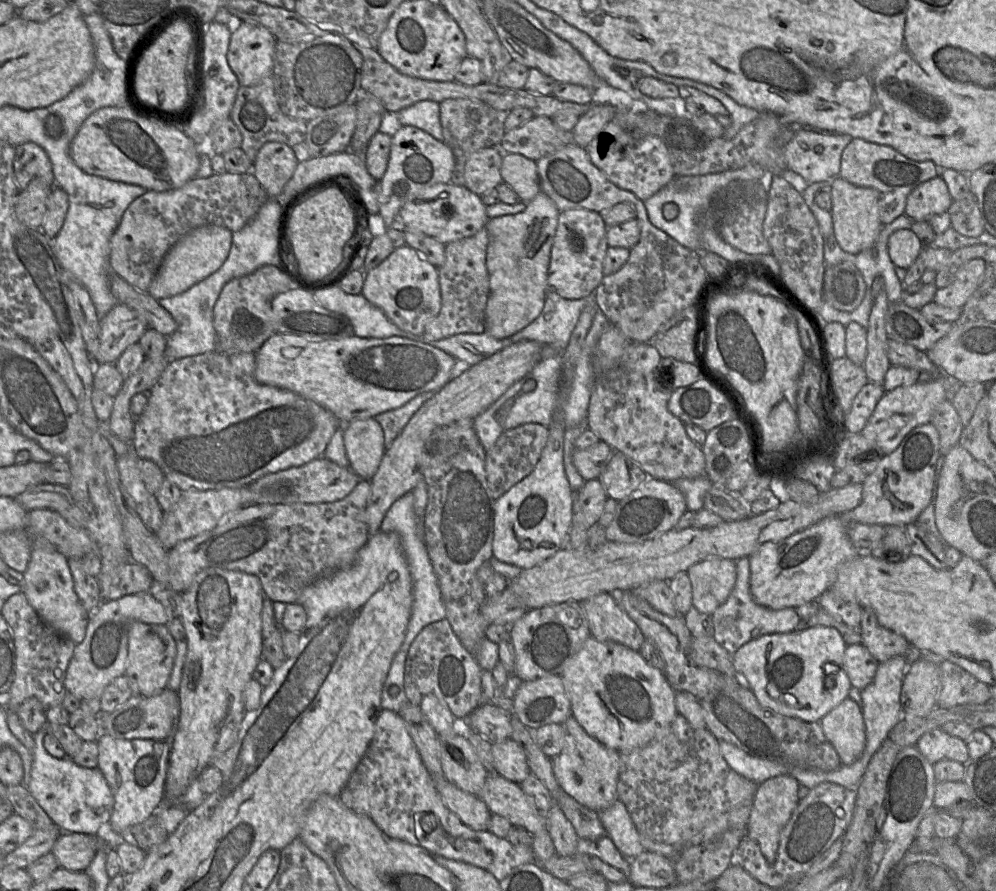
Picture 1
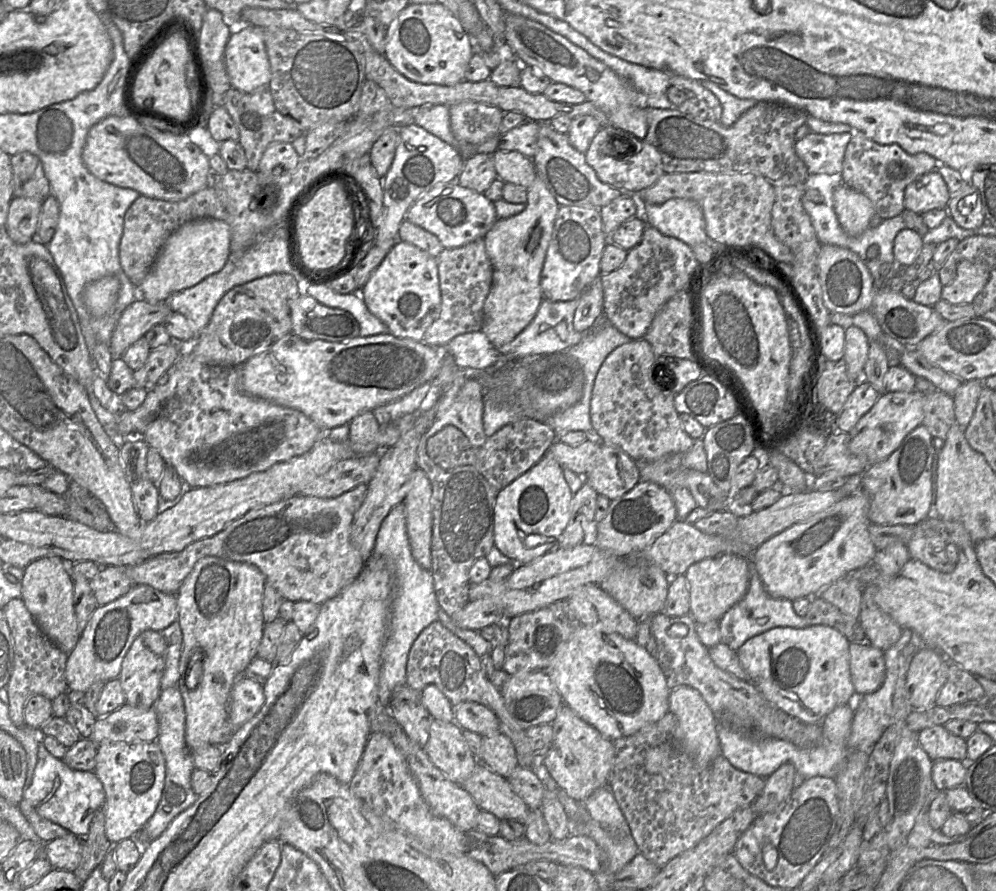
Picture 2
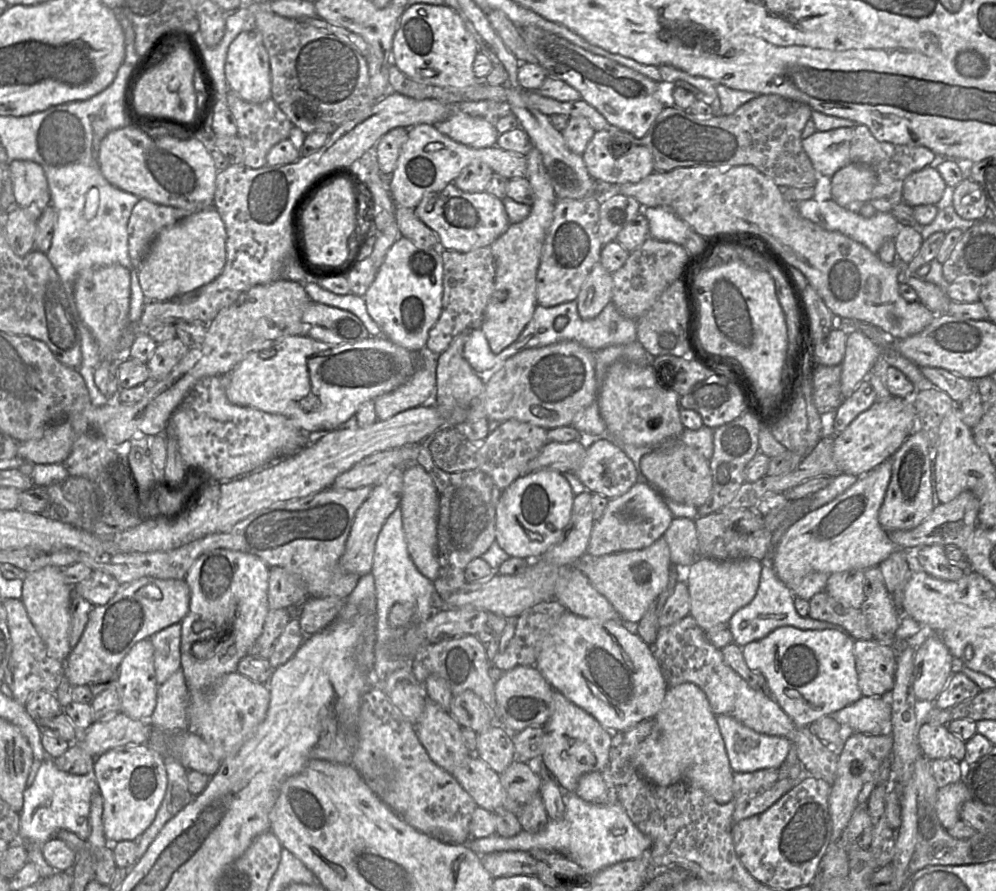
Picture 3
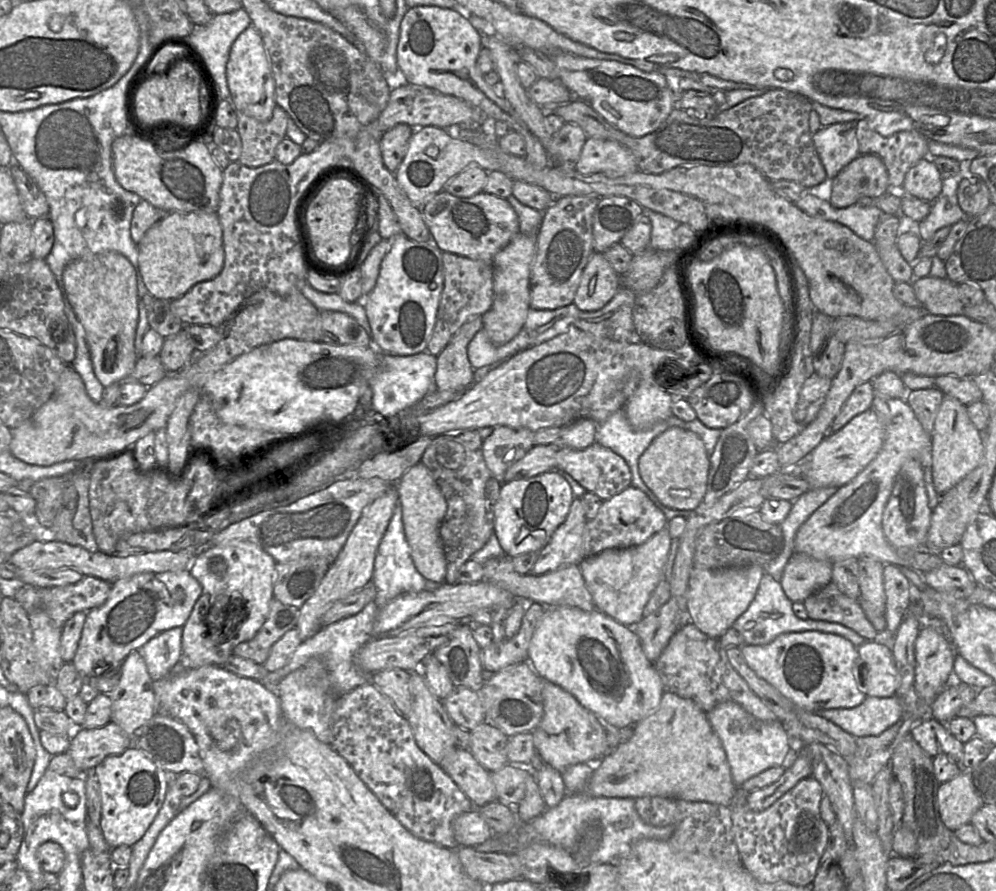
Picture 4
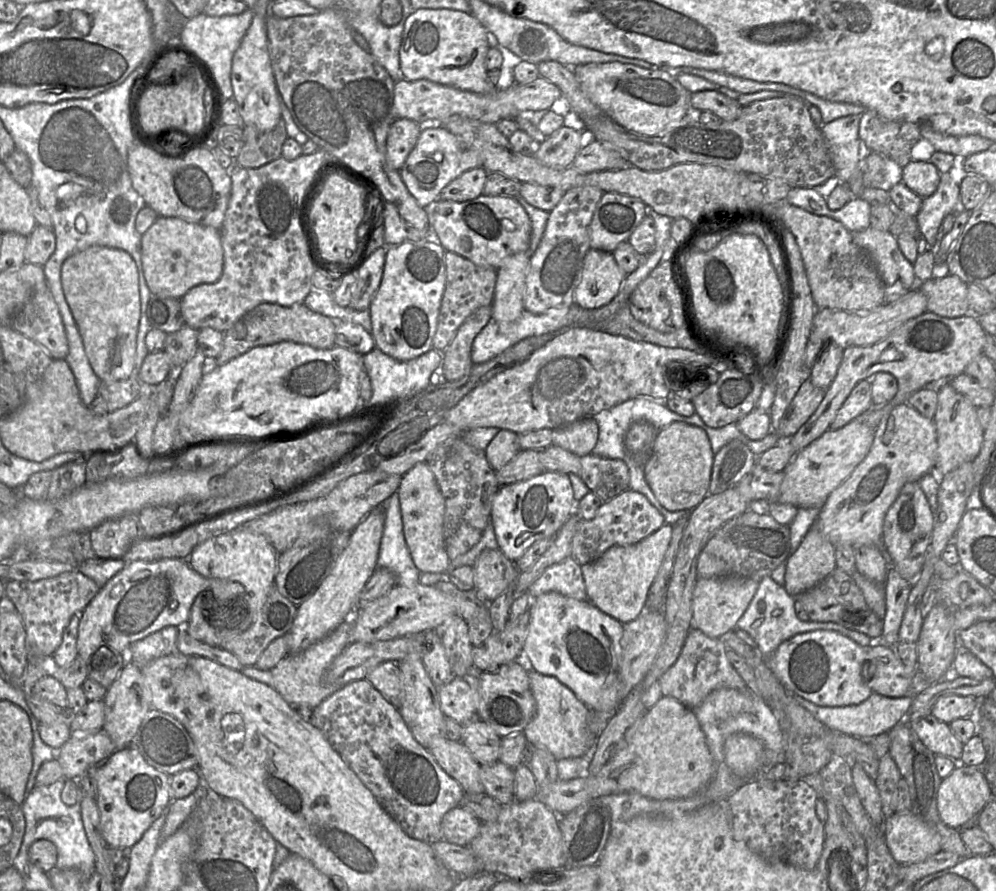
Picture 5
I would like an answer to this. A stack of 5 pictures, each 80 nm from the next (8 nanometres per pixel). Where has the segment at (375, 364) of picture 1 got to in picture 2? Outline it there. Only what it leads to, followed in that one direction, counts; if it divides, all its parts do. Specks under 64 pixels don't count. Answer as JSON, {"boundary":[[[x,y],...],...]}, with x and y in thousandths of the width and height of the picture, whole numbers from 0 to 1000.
{"boundary":[[[391,374],[346,384],[304,382],[290,375],[250,402],[241,412],[242,426],[251,443],[300,460],[328,485],[434,429],[443,413],[444,395]]]}

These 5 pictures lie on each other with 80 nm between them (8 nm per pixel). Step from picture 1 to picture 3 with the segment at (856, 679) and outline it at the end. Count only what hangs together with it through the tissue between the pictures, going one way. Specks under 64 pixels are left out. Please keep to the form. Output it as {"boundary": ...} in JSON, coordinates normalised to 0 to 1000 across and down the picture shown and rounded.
{"boundary":[[[859,718],[856,725],[861,770],[868,782],[895,778],[900,755],[900,737],[895,726],[880,718]]]}

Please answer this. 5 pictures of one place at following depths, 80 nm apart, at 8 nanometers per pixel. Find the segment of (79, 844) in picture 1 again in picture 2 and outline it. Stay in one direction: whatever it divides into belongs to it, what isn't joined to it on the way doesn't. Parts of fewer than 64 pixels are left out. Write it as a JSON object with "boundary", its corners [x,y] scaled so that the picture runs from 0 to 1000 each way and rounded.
{"boundary":[[[67,935],[43,947],[42,958],[50,967],[52,975],[74,979],[81,965],[83,942]]]}

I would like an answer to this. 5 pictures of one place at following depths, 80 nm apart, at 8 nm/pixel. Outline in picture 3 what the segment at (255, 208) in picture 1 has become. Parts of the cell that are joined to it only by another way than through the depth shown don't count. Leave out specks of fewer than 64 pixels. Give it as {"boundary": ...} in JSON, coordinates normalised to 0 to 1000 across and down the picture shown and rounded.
{"boundary":[[[140,223],[128,250],[129,285],[139,302],[158,263],[169,254],[194,240],[193,237],[157,229]]]}

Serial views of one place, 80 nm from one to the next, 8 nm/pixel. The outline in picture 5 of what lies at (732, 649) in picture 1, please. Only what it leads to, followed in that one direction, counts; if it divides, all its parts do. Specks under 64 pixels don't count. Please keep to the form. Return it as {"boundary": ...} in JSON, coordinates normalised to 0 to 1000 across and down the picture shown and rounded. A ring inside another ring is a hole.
{"boundary":[[[770,646],[763,652],[756,672],[754,673],[748,688],[741,696],[739,704],[750,709],[758,718],[760,728],[765,737],[774,736],[784,722],[795,716],[796,714],[818,707],[841,709],[855,717],[863,725],[872,725],[874,721],[873,715],[863,709],[853,707],[843,700],[837,698],[804,697],[798,688],[798,673],[798,670],[793,669],[787,659],[780,655],[773,646]],[[763,675],[768,676],[768,685],[766,687],[763,687],[760,682],[760,678]]]}

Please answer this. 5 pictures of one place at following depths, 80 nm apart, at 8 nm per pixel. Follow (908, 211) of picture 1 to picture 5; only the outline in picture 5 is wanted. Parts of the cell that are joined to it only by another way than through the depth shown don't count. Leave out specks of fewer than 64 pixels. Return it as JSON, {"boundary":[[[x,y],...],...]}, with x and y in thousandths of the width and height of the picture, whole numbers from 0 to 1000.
{"boundary":[[[915,181],[907,189],[906,204],[925,222],[935,220],[944,202],[945,194],[934,181]]]}

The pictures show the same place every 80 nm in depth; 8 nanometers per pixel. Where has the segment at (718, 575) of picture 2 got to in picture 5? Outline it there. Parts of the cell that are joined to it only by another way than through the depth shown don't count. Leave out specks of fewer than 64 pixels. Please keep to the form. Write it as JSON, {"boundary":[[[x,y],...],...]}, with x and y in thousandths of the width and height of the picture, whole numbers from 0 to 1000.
{"boundary":[[[744,648],[701,649],[695,670],[695,703],[715,717],[722,717],[738,707],[741,696],[748,688],[756,672],[762,653]]]}

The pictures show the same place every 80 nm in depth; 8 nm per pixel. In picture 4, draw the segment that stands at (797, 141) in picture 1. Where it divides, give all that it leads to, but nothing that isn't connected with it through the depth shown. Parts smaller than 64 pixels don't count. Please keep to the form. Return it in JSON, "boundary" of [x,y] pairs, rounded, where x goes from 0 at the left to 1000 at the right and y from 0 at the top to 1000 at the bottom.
{"boundary":[[[859,136],[838,138],[825,141],[815,152],[830,200],[836,201],[847,186],[863,174],[859,140]]]}

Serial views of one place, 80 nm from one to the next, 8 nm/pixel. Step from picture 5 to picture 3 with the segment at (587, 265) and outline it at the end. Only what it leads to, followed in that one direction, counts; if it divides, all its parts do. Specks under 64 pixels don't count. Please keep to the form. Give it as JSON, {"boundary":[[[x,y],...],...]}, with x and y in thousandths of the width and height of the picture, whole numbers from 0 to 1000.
{"boundary":[[[599,294],[586,314],[580,332],[579,349],[585,359],[597,357],[614,334],[614,310]]]}

